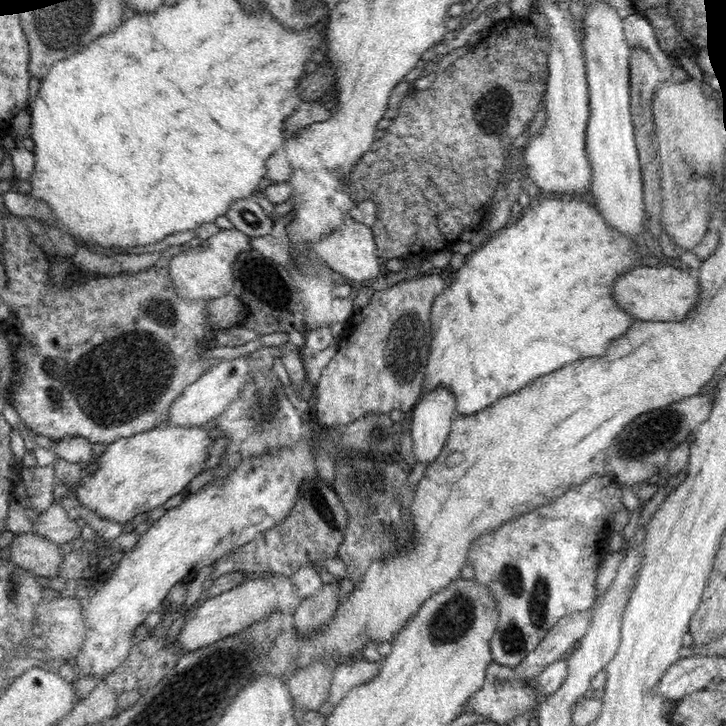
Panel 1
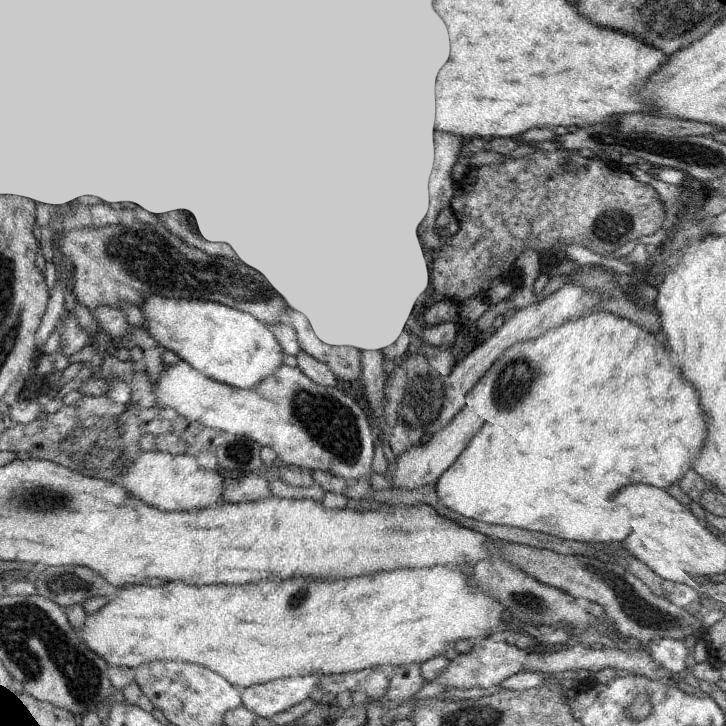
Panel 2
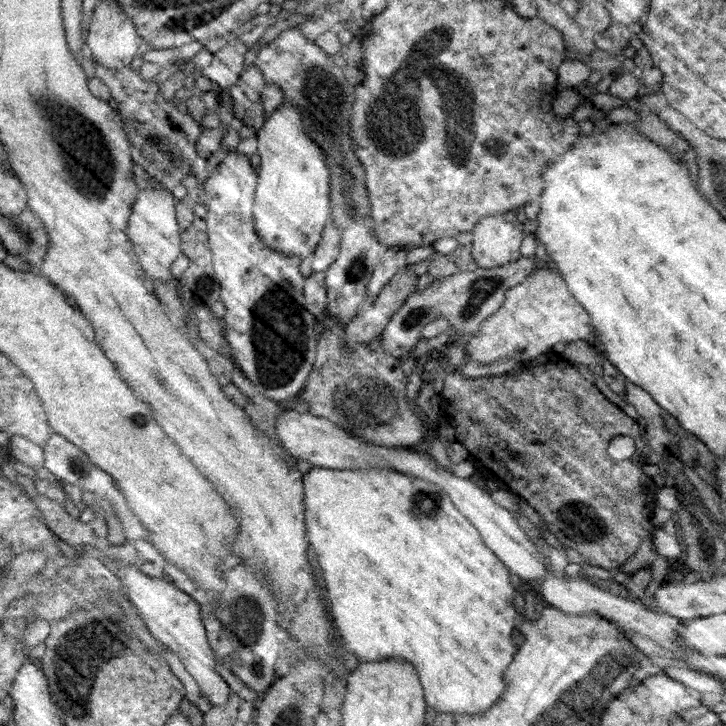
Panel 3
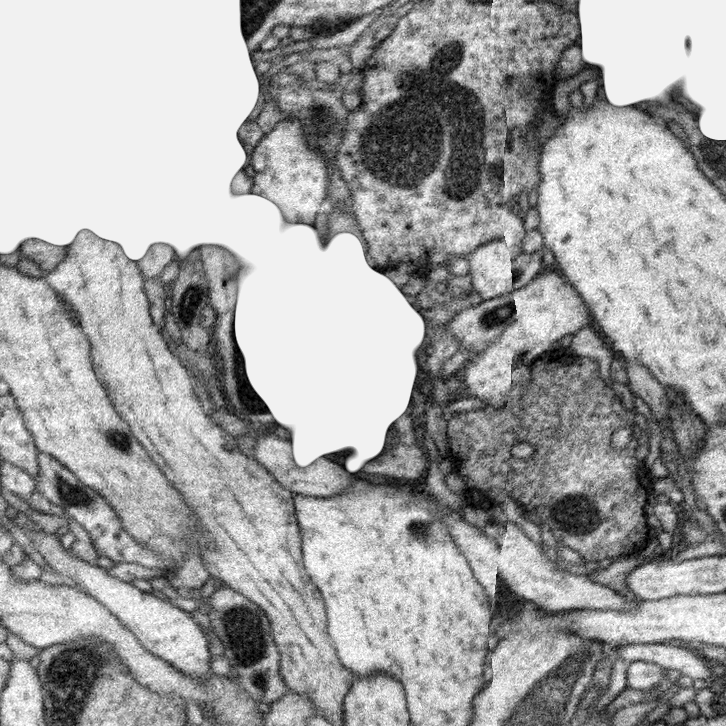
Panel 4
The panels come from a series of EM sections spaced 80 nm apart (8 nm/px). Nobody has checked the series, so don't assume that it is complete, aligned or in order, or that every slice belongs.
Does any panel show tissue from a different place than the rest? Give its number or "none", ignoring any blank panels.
none

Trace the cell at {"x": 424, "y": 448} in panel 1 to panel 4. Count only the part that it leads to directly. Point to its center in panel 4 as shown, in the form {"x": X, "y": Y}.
{"x": 304, "y": 472}

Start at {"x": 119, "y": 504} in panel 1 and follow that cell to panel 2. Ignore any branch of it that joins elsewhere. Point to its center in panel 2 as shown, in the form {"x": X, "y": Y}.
{"x": 229, "y": 344}

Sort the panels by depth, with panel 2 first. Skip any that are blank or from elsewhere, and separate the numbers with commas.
2, 3, 4, 1

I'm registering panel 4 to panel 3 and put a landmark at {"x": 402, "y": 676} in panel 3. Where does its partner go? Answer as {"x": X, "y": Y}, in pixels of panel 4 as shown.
{"x": 390, "y": 700}

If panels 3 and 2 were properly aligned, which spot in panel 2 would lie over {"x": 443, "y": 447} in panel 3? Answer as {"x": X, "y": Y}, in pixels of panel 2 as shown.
{"x": 481, "y": 326}

